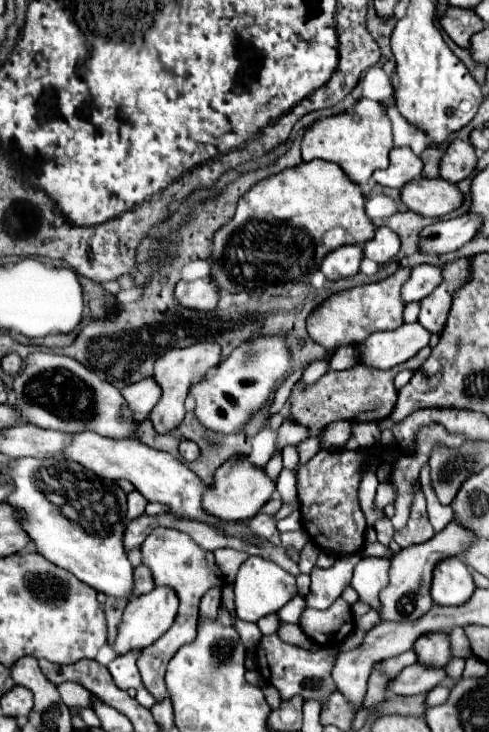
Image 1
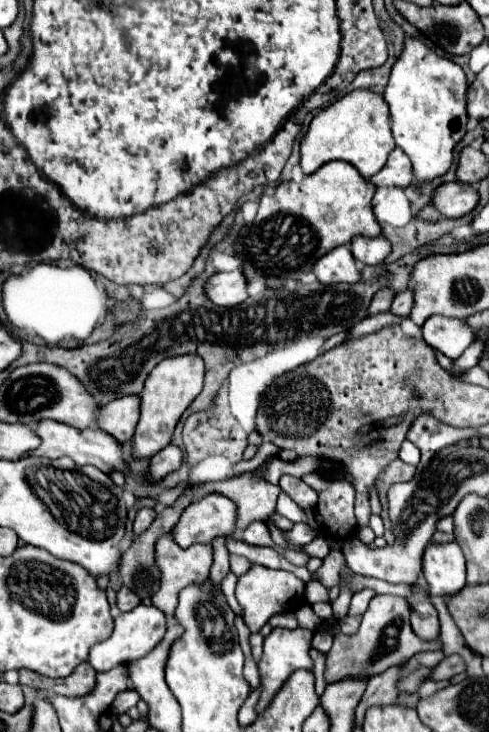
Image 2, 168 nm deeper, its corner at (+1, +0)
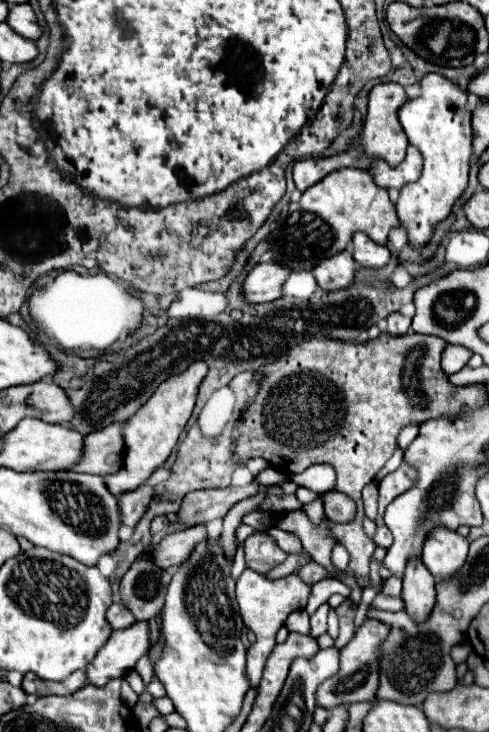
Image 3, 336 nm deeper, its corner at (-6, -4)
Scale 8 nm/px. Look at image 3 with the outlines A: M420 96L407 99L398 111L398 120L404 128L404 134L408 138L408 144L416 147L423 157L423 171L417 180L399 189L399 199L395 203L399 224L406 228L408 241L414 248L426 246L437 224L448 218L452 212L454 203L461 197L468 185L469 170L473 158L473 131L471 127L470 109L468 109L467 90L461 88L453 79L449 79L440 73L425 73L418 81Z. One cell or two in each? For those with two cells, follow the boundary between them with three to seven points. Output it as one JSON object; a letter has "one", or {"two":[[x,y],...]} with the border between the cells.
{"A":"one"}

